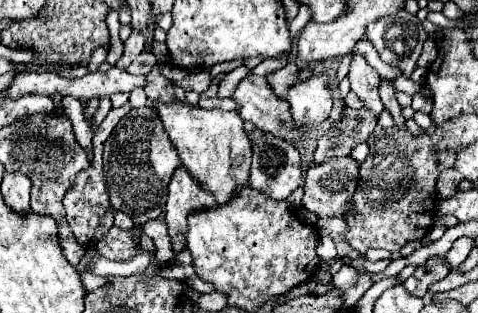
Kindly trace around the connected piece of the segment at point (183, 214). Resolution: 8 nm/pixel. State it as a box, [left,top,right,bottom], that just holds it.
[166,168,216,240]

